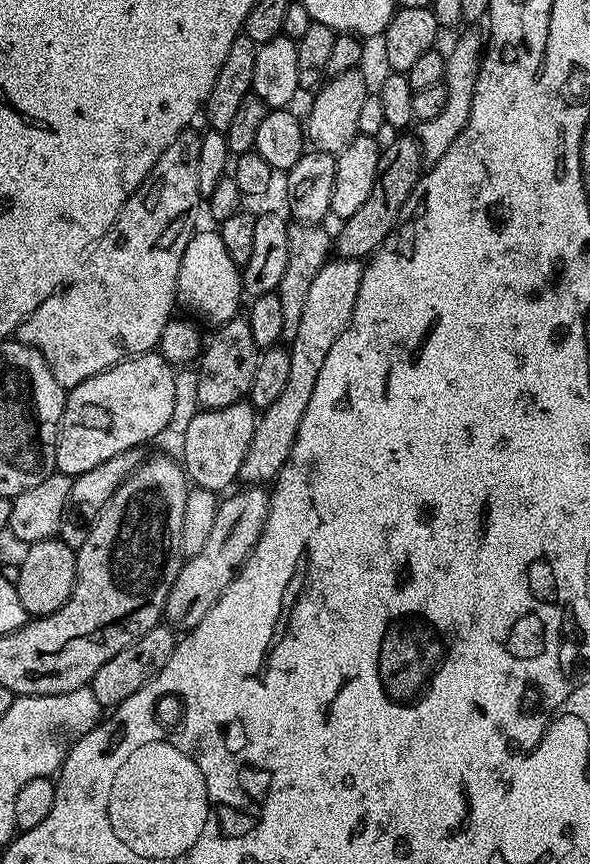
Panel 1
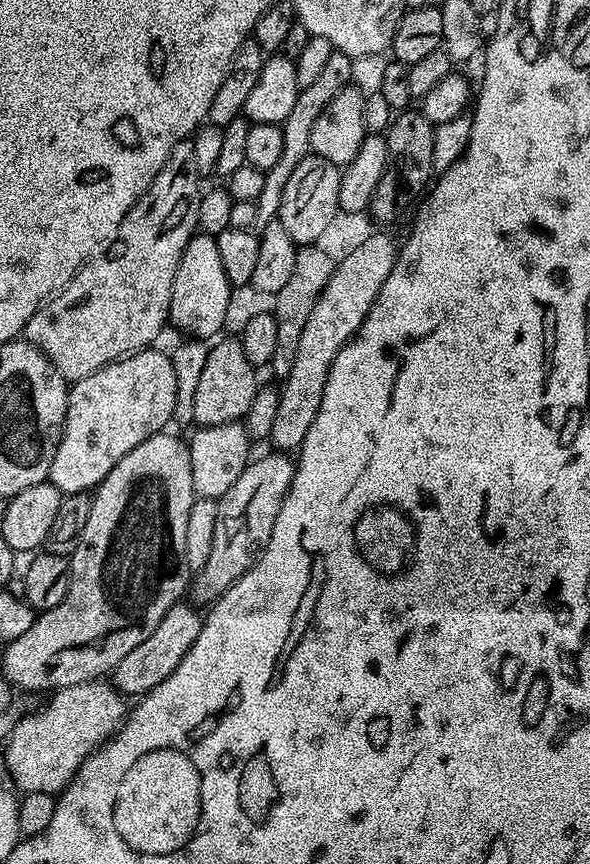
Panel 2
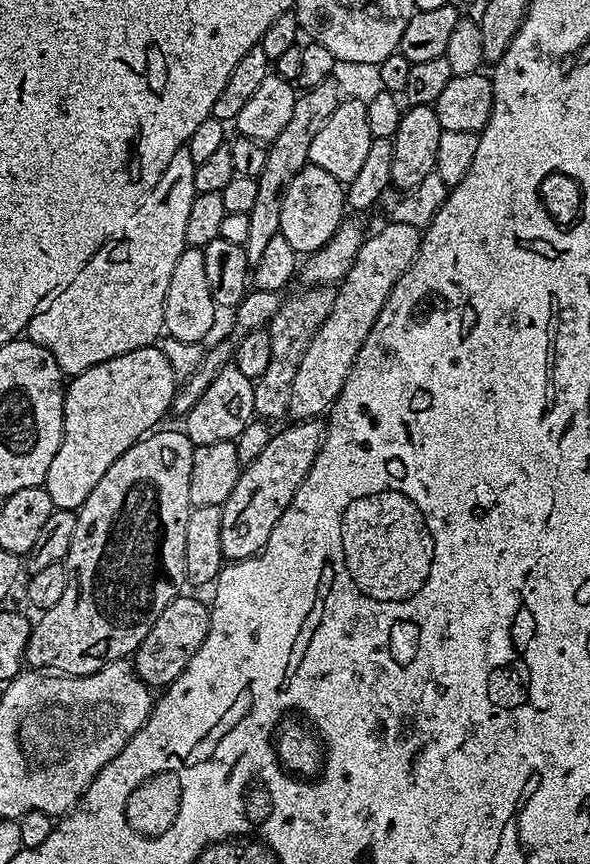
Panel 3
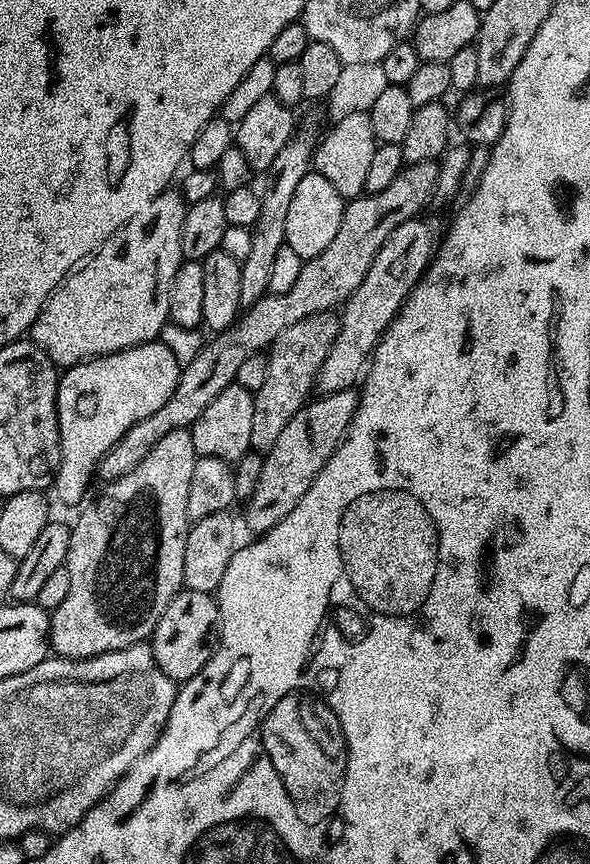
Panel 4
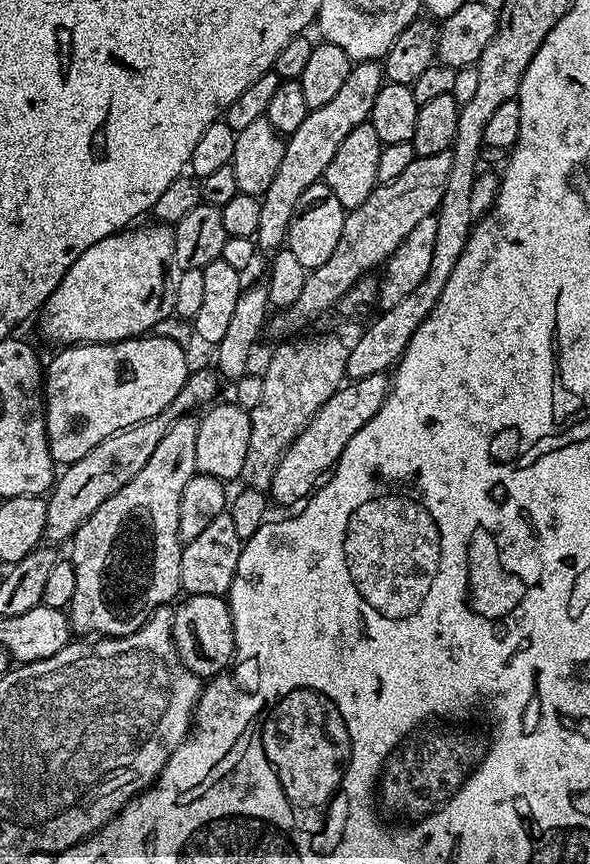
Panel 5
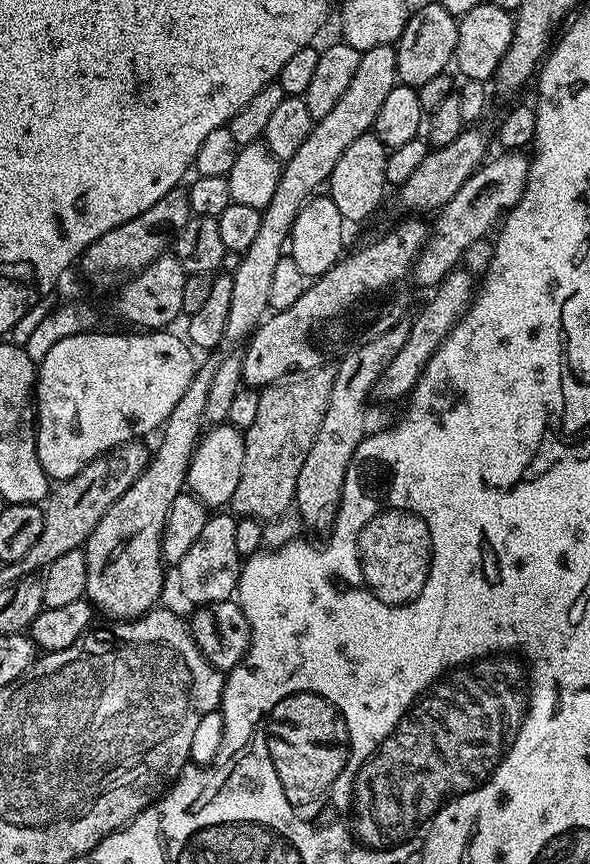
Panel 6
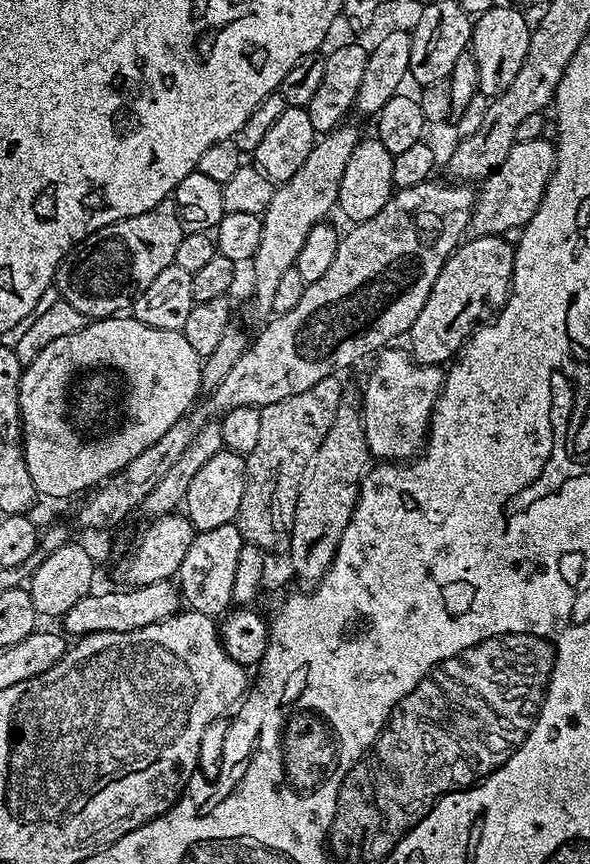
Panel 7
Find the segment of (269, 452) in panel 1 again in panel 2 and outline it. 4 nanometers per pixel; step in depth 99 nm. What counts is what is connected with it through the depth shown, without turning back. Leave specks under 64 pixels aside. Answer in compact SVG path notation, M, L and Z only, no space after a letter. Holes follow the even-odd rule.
M368 236L336 260L330 282L326 282L318 302L314 302L314 310L310 310L306 326L302 326L302 338L298 342L298 350L294 350L294 366L290 366L290 374L283 377L284 388L279 389L278 415L274 417L274 430L270 437L270 444L276 447L273 449L288 454L299 449L306 438L306 430L310 430L310 422L314 422L318 406L322 406L322 390L326 390L330 366L338 350L348 344L370 314L370 306L374 306L374 298L378 290L382 290L382 282L386 282L386 278L390 278L390 270L394 270L397 251L397 241L390 237Z

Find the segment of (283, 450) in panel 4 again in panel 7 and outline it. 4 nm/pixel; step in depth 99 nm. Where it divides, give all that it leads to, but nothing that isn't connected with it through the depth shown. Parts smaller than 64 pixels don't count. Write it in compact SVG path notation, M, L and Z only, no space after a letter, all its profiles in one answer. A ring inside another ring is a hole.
M503 235L472 236L442 266L426 306L422 306L414 326L406 333L407 347L419 364L447 365L472 333L504 307L514 270L514 248L504 240L507 239Z

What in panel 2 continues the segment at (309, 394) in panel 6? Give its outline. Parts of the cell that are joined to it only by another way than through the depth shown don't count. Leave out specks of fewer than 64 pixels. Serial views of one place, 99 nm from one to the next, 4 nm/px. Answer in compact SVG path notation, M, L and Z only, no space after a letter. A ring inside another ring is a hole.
M320 246L297 247L294 271L286 281L286 286L282 286L282 290L278 290L274 297L276 303L274 315L278 322L278 346L274 349L270 371L277 378L290 374L290 366L294 366L294 350L298 350L298 342L302 338L302 326L306 326L306 321L310 318L310 310L314 310L314 302L318 302L326 282L330 282L330 274L334 274L335 269L336 260L328 257Z

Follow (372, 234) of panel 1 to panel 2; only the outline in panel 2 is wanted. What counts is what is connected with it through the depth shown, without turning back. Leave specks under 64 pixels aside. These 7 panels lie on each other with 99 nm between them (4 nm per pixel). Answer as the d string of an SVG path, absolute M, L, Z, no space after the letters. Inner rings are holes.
M401 111L388 125L386 135L388 138L388 168L382 174L382 182L378 182L378 190L374 190L370 209L370 216L373 216L380 224L394 223L403 208L410 207L412 203L415 205L425 195L434 176L432 171L434 125L426 122L426 118L420 111Z

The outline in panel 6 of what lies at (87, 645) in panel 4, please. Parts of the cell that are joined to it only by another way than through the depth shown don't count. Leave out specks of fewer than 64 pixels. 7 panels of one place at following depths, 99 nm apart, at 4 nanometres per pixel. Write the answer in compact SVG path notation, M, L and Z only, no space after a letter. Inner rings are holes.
M201 363L190 382L186 394L178 398L170 418L159 433L160 445L151 453L144 473L137 478L134 486L102 514L98 526L84 543L86 554L86 590L84 595L97 613L113 616L116 622L135 620L157 607L160 591L164 588L164 555L162 534L166 526L166 514L180 492L185 491L188 467L196 446L200 443L205 427L206 394L208 384L214 379L216 364Z

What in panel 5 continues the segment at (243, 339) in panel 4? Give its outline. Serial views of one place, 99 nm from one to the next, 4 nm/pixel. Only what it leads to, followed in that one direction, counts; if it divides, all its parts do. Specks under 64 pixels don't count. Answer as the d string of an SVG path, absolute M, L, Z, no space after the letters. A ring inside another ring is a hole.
M451 151L430 154L429 156L417 156L414 162L410 162L410 166L406 166L406 171L400 177L394 178L394 182L377 184L375 190L370 194L370 198L366 198L366 202L362 202L362 206L351 209L345 215L342 238L338 238L338 246L334 249L334 254L330 254L330 259L327 262L322 262L322 266L309 271L306 286L302 286L298 299L289 308L277 311L269 319L266 325L267 335L280 336L276 338L289 337L286 335L290 332L296 331L303 324L310 323L323 312L330 311L335 304L339 305L359 280L365 279L369 274L372 274L372 271L375 273L381 265L388 261L394 254L394 250L398 250L398 246L406 238L406 234L410 234L410 230L414 230L414 226L418 226L418 222L422 222L422 218L436 215L436 210L442 202L442 194L446 190L446 182L450 179L451 165ZM196 370L189 371L182 390L178 390L178 398L174 398L174 402L170 402L170 406L162 410L162 414L154 414L154 418L146 418L146 422L138 422L115 432L110 438L98 442L98 446L94 446L90 454L78 458L57 475L47 497L45 541L71 541L78 526L82 526L82 522L86 522L86 518L90 518L90 514L94 514L94 510L98 510L98 506L106 502L106 498L118 494L118 490L122 490L122 486L126 486L126 482L130 482L130 478L134 478L134 474L138 474L138 470L142 470L142 466L150 462L150 454L154 454L158 442L166 438L170 426L174 426L178 418L195 413L199 404L208 406L217 399L216 391L222 385L222 380L215 371L212 372L199 376Z

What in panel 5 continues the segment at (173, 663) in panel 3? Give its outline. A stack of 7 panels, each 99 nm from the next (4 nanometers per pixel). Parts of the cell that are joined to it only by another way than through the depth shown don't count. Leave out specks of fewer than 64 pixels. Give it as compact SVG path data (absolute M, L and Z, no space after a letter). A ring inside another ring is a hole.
M210 594L185 595L175 605L172 614L172 646L176 655L180 657L180 661L195 676L211 678L225 671L232 663L236 650L232 612L228 608L227 599Z

